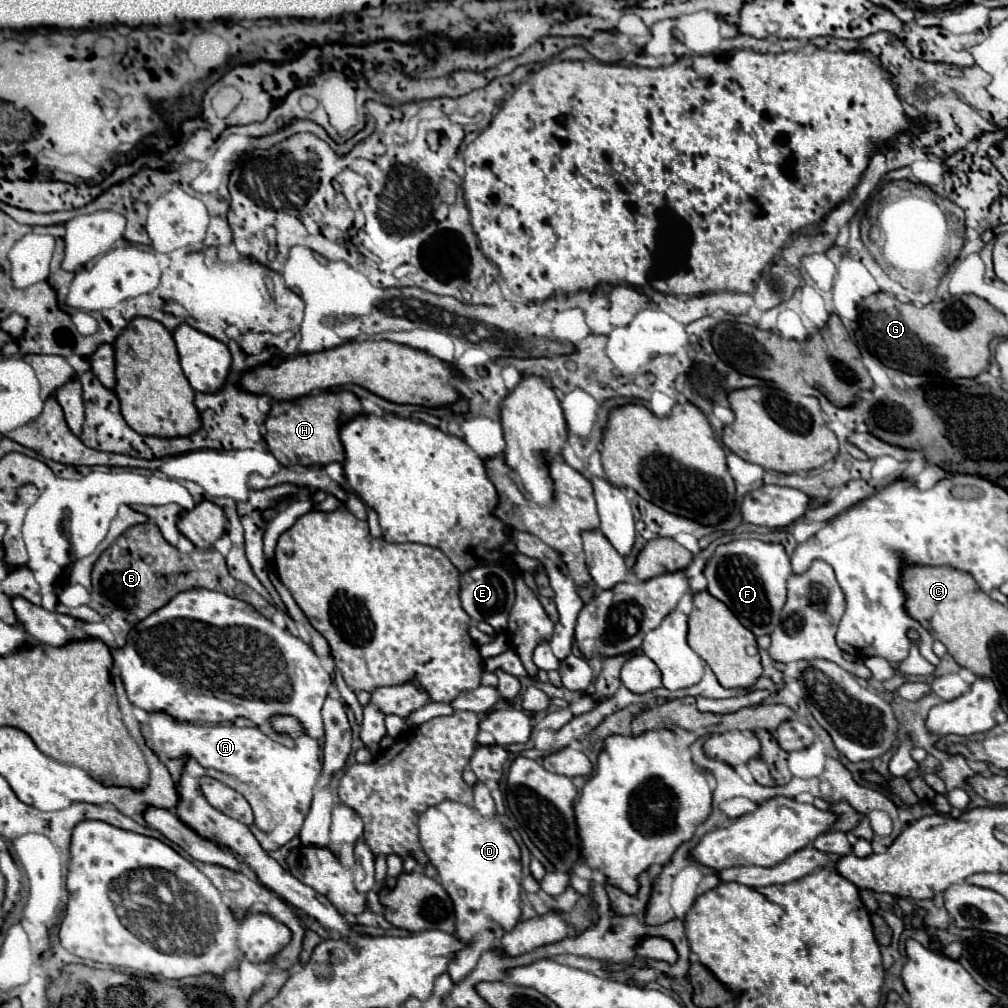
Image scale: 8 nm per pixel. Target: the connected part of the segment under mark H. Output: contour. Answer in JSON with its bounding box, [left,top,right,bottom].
[264,391,362,465]

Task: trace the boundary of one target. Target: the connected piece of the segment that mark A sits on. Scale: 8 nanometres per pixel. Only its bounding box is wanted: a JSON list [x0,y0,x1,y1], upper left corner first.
[142,713,320,851]

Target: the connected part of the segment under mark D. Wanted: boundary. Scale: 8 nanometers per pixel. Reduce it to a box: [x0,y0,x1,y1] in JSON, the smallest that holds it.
[420,801,522,981]

